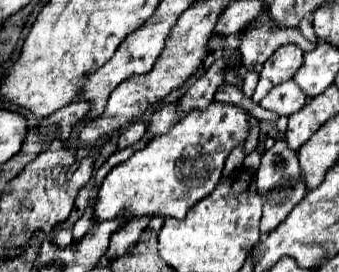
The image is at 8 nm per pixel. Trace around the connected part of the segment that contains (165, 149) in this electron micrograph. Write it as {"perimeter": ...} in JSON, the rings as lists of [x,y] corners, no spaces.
{"perimeter":[[[211,101],[207,109],[187,113],[167,135],[151,139],[127,161],[115,165],[105,177],[95,201],[95,225],[113,219],[121,209],[135,215],[163,215],[183,219],[187,211],[207,197],[221,181],[227,155],[245,143],[249,135],[249,115],[233,103]]]}

